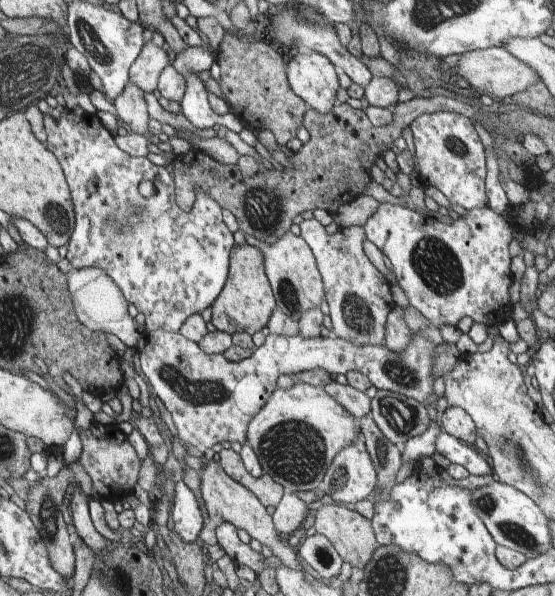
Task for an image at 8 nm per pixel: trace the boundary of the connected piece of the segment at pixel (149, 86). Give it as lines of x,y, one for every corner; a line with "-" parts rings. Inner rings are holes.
151,41
147,42
129,68
129,82
144,92
153,93
157,90
159,74
171,62
169,59
167,47
159,48

